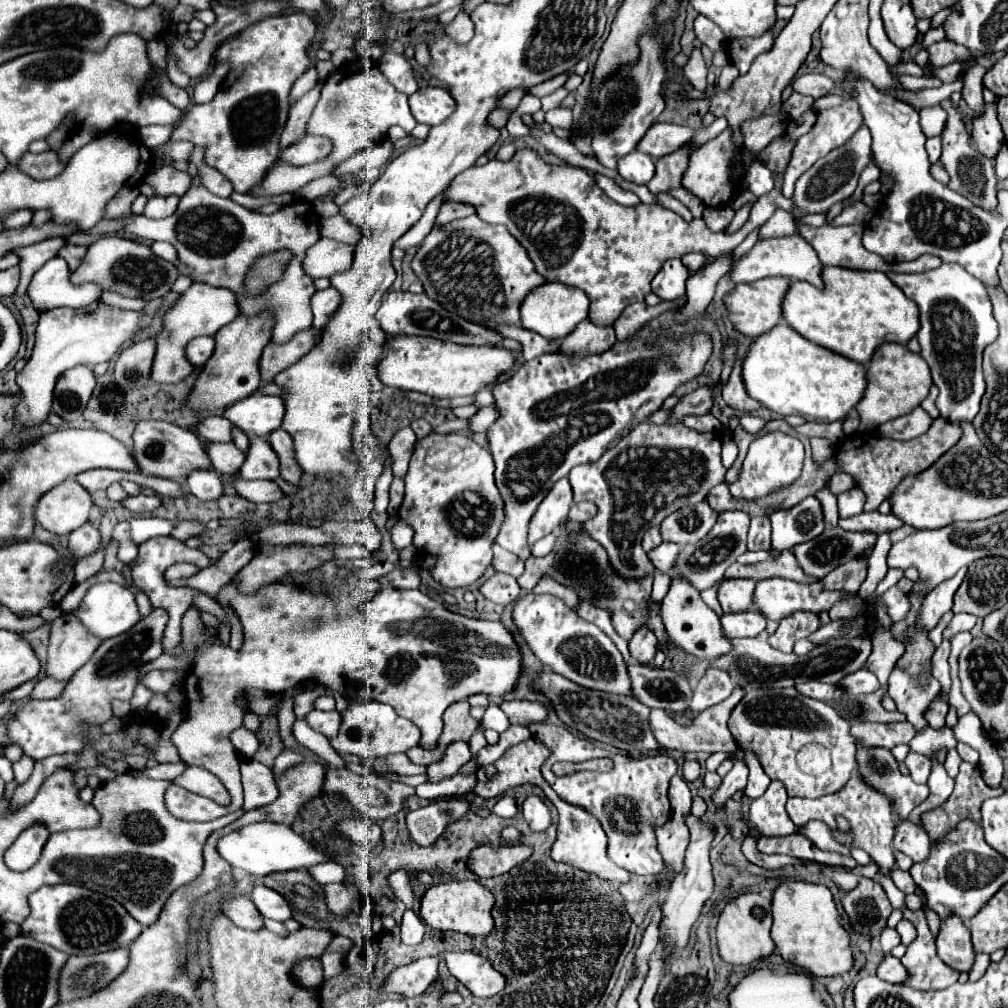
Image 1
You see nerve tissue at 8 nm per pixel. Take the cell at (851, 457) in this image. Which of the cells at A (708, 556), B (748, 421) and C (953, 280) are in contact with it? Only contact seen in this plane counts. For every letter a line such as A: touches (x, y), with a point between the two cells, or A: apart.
A: touches (737, 510)
B: touches (743, 429)
C: touches (947, 419)

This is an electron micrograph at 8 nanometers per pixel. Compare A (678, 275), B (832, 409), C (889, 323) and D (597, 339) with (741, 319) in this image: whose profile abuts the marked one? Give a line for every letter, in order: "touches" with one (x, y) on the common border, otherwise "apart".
A: apart
B: touches (768, 329)
C: touches (782, 300)
D: apart

